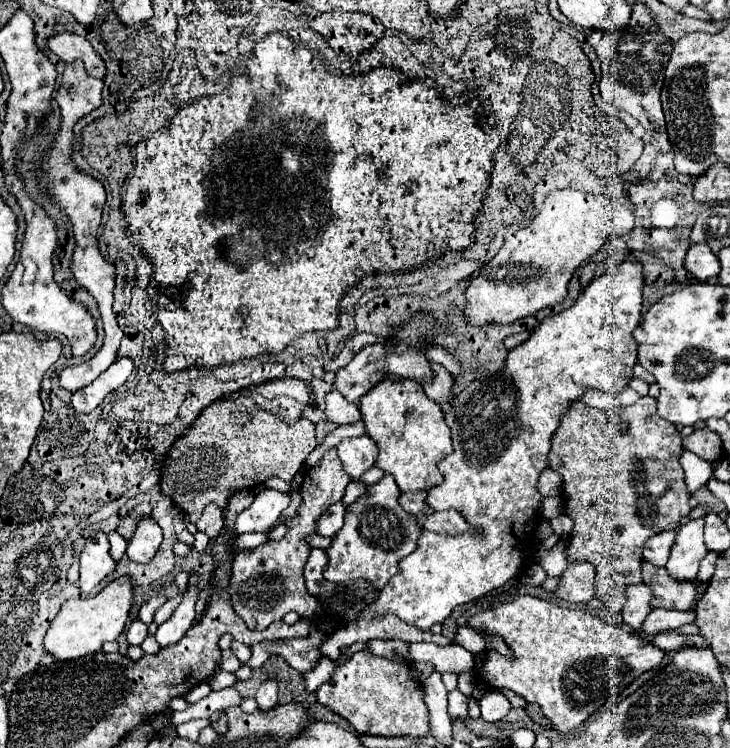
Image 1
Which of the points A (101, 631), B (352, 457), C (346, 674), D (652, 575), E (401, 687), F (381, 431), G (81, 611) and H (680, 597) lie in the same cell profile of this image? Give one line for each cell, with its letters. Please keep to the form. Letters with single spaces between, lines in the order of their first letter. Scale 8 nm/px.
A G
B
C E
D H
F

